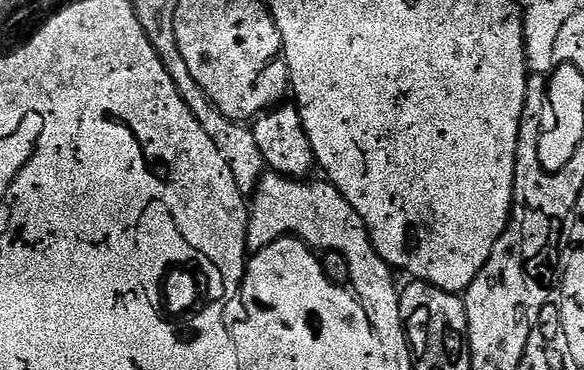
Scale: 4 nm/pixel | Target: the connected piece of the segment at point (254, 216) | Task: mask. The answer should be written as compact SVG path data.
M263 174L248 203L247 252L259 251L277 239L287 237L301 239L307 247L319 252L335 251L335 256L348 257L348 260L350 253L364 251L364 241L370 239L370 234L364 221L360 221L360 213L348 205L348 201L330 182L306 182L310 181L291 179L288 175Z

